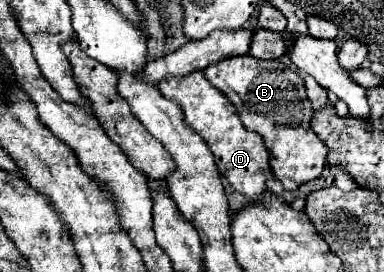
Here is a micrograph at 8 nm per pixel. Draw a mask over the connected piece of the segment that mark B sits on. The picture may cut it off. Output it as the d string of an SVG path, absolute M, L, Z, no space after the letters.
M244 54L210 64L204 74L236 106L246 130L262 136L264 146L270 152L270 170L286 190L294 192L304 182L322 174L328 148L310 128L314 110L306 96L304 74L290 60L260 60Z

